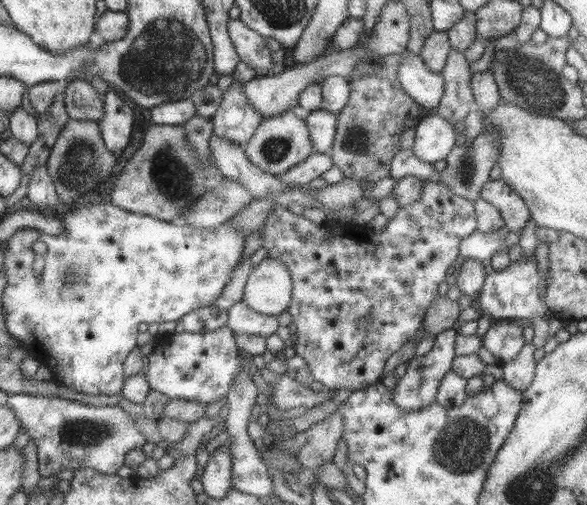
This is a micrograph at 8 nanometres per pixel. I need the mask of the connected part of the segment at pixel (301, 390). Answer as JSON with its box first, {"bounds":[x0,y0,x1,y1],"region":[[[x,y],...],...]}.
{"bounds":[271,373,337,419],"region":[[[285,373],[275,387],[271,387],[274,404],[278,406],[277,417],[281,419],[294,419],[320,404],[333,398],[337,392],[328,387],[314,392],[304,383]]]}

